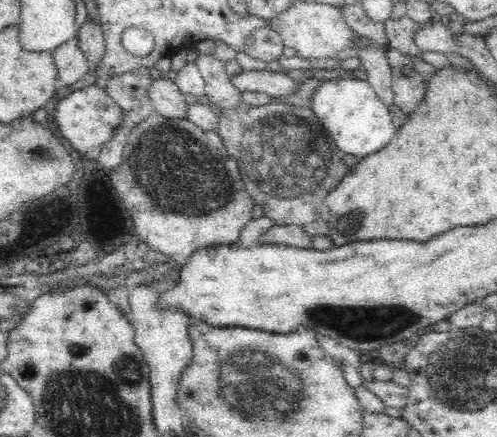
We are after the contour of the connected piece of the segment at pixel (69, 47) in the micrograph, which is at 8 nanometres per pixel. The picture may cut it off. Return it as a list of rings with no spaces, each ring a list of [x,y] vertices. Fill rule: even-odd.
[[[76,37],[53,50],[53,62],[57,66],[58,84],[65,86],[79,81],[91,66]]]

